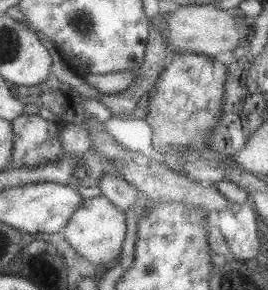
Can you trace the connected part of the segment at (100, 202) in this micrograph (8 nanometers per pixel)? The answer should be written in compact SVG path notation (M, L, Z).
M106 196L86 200L71 222L63 230L62 236L76 250L76 253L93 263L96 267L111 268L120 260L120 252L124 248L128 224L126 212L114 205Z

